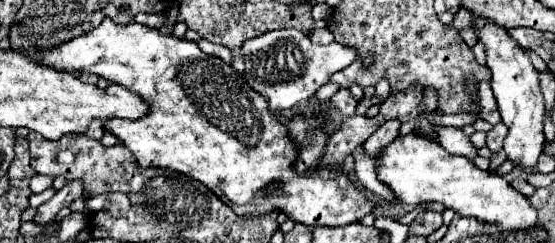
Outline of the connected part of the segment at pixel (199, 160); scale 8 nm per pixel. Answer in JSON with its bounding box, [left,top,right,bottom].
[19,19,373,227]

